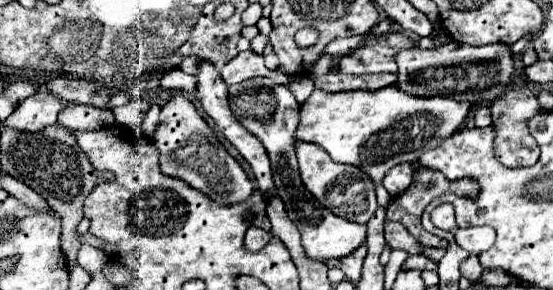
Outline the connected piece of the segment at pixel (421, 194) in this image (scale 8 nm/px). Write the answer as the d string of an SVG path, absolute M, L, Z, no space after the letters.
M418 167L414 171L414 181L412 185L398 197L394 197L386 209L386 217L390 221L398 221L402 223L408 233L418 239L422 245L428 247L448 247L446 239L440 239L428 231L422 229L420 225L420 215L424 211L424 207L440 197L442 193L450 191L450 181L436 169L428 169L428 167Z

